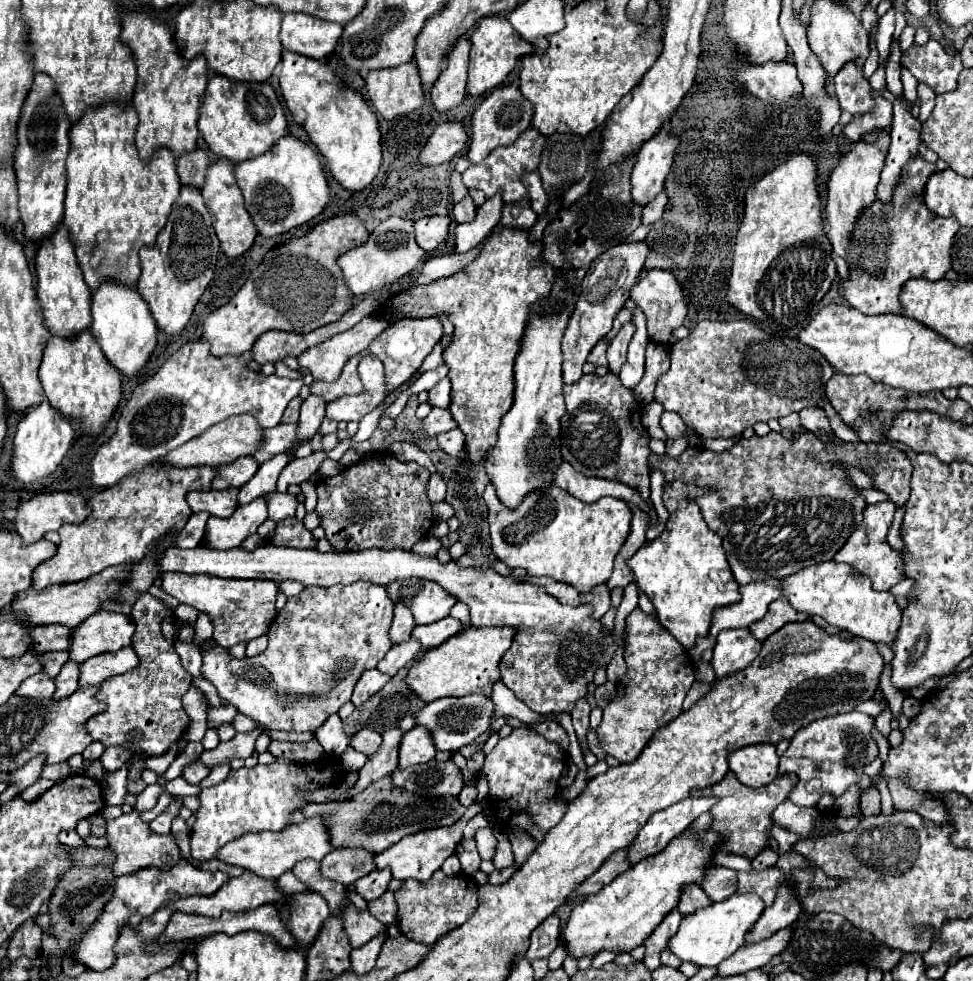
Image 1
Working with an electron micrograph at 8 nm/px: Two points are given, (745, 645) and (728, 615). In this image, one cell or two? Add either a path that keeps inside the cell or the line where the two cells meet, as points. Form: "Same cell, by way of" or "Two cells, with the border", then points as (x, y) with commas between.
Two cells, with the border (714, 650), (717, 641), (717, 636), (720, 634), (720, 631), (723, 631), (724, 629), (748, 628)

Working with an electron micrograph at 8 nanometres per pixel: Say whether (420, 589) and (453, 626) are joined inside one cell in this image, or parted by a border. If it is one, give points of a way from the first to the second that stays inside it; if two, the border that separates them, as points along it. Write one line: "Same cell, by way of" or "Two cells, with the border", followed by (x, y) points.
Two cells, with the border (415, 625), (429, 625), (435, 623), (436, 621), (440, 621), (440, 619), (444, 619), (444, 617), (449, 616)

